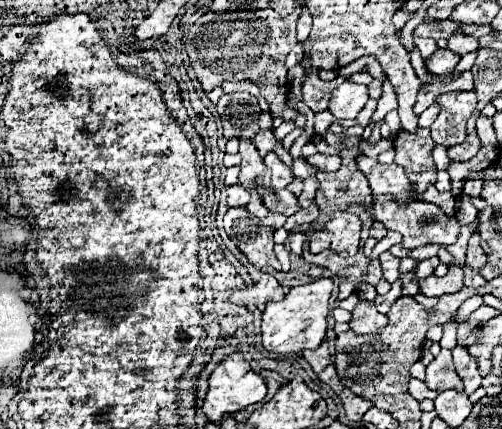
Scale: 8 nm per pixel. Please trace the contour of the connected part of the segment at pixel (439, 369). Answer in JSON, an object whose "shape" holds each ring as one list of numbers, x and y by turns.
{"shape":[[446,349,440,351,440,355,426,367,426,383,432,391,438,391,438,393,442,393,446,389,464,391,464,383,454,373,450,351,446,351]]}

